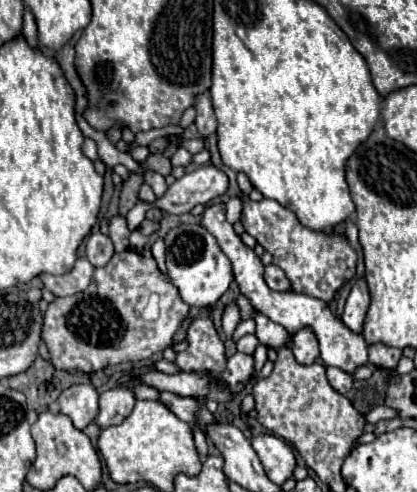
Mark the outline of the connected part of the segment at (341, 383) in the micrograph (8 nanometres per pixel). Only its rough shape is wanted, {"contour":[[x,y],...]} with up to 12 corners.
{"contour":[[326,367],[330,385],[346,395],[352,375],[338,367]]}

